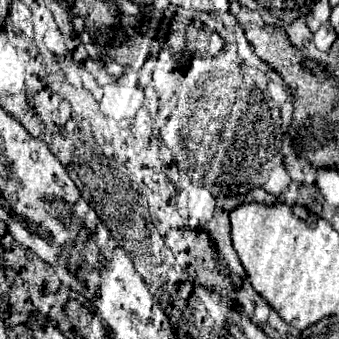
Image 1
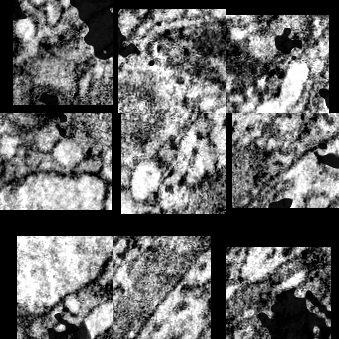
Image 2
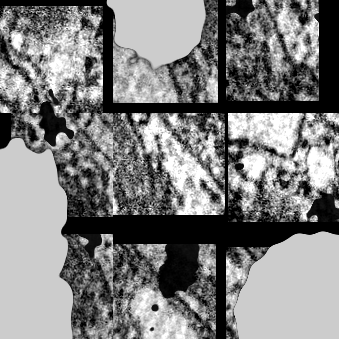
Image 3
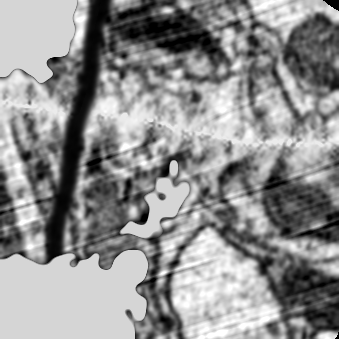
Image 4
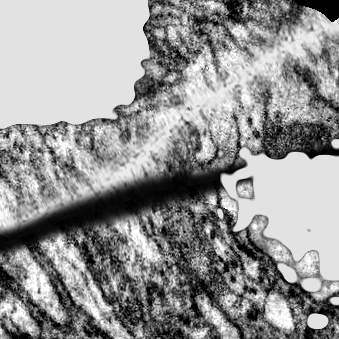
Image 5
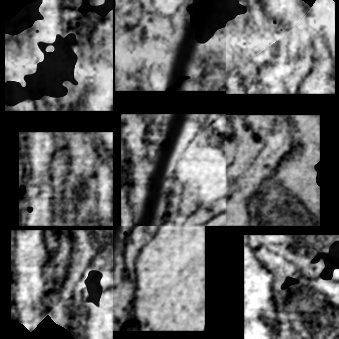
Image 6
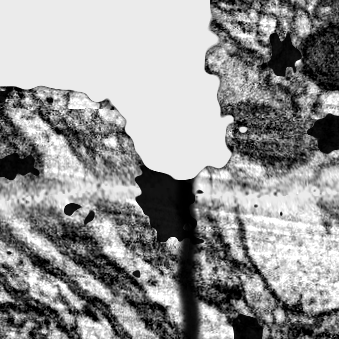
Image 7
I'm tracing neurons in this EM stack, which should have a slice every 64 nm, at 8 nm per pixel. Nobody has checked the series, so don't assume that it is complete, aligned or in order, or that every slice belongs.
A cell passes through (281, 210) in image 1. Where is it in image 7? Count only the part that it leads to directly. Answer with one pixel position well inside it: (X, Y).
(313, 266)

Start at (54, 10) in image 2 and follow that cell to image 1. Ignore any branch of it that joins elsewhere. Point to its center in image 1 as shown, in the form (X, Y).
(324, 39)

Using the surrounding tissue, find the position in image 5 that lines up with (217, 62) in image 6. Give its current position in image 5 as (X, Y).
(144, 88)

